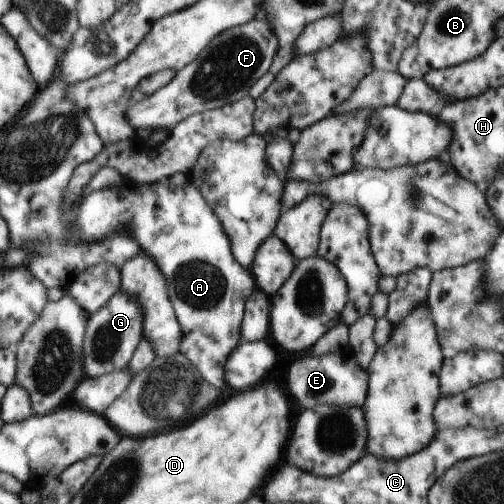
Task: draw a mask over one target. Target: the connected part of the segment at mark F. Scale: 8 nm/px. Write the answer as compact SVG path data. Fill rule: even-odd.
M261 15L242 26L221 32L193 63L178 71L176 79L142 102L131 103L126 110L130 126L134 126L136 132L147 127L169 129L188 116L244 99L250 88L268 72L278 43L277 34Z

